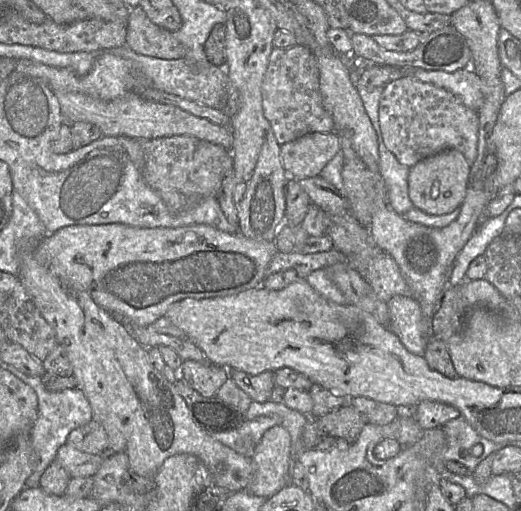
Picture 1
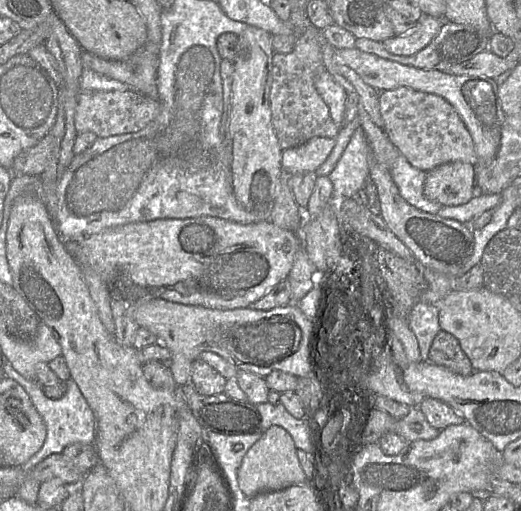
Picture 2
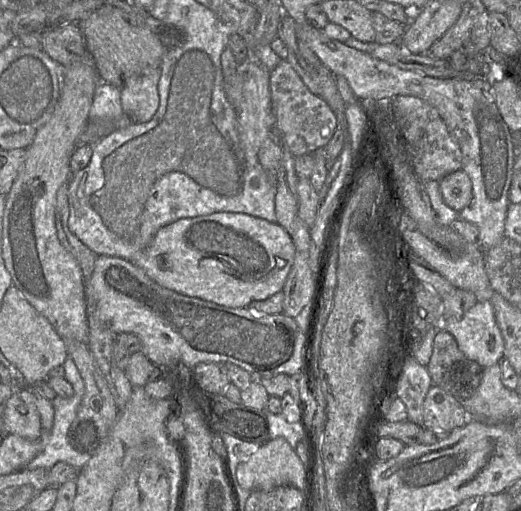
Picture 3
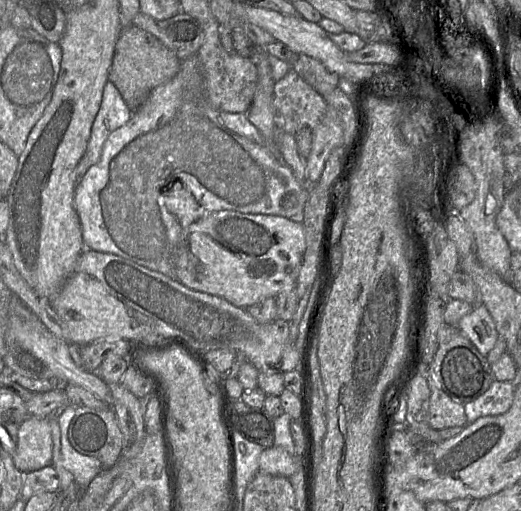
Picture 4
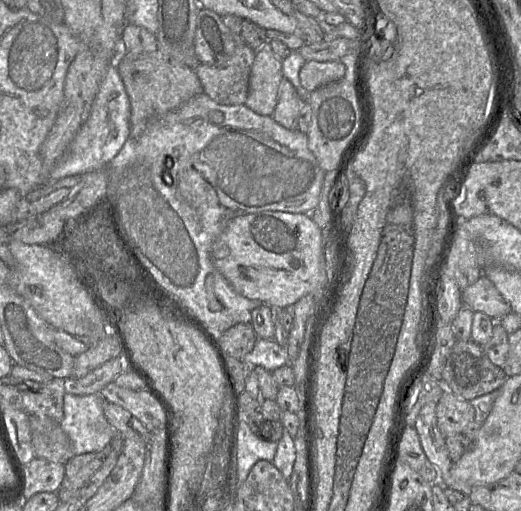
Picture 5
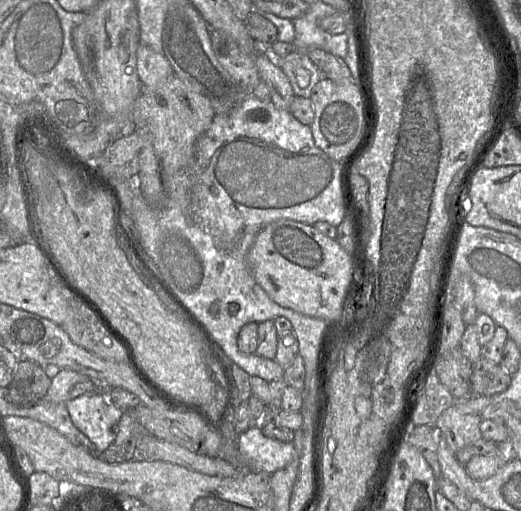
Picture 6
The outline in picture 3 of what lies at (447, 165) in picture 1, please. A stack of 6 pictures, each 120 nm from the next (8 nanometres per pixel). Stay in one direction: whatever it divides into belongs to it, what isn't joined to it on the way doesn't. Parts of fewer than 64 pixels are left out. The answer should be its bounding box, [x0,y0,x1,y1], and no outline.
[439,169,472,212]

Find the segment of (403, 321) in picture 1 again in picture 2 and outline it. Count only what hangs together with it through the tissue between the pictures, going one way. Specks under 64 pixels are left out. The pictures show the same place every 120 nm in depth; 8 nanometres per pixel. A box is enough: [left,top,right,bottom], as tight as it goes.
[407,302,440,361]

